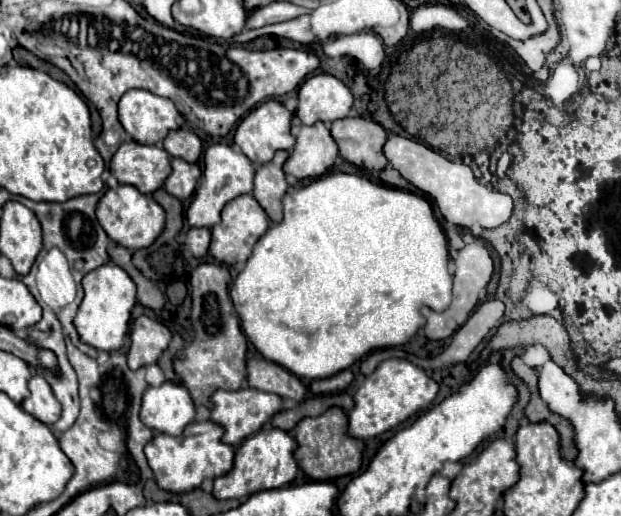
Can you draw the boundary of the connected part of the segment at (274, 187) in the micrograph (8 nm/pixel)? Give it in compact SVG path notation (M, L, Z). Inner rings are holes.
M277 151L273 161L261 165L255 175L253 197L259 201L259 205L265 209L265 213L271 217L273 223L279 223L283 219L281 199L289 187L283 173L283 165L287 159L289 159L287 151Z

